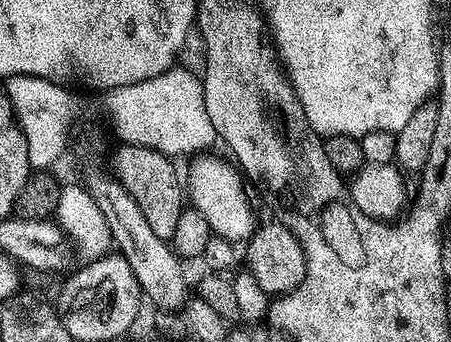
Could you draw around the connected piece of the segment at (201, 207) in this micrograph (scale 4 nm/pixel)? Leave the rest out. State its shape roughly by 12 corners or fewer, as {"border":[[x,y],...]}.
{"border":[[201,154],[188,199],[212,235],[248,241],[258,227],[236,163]]}

